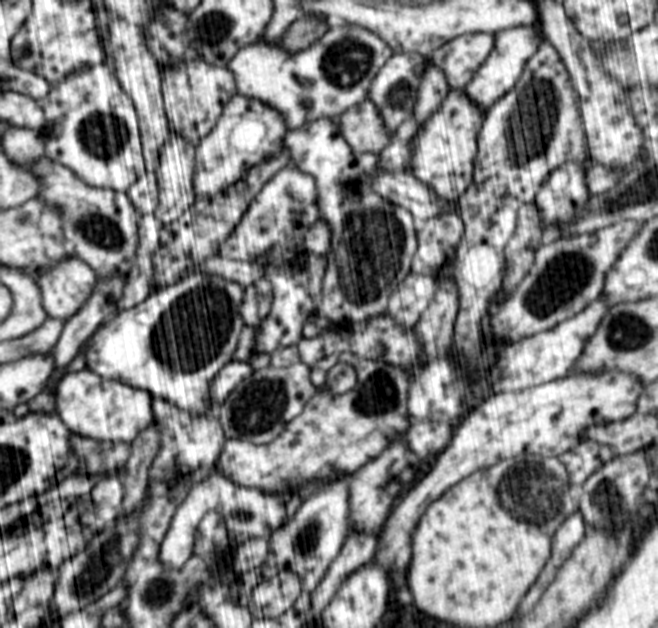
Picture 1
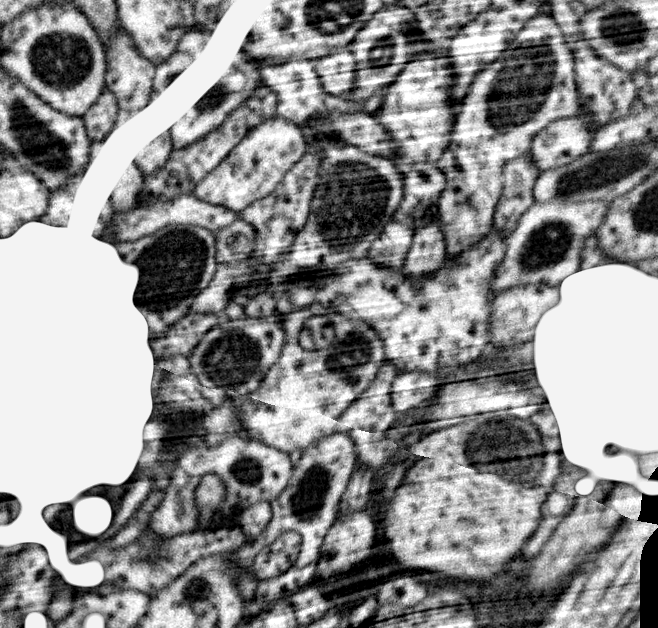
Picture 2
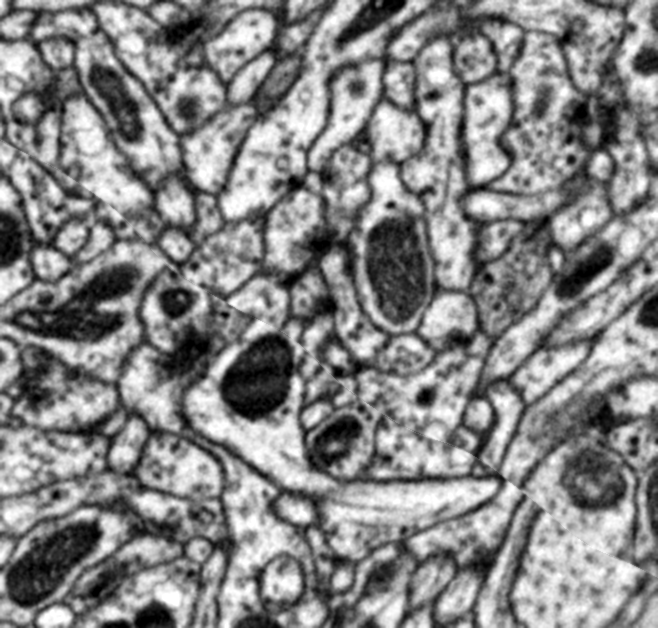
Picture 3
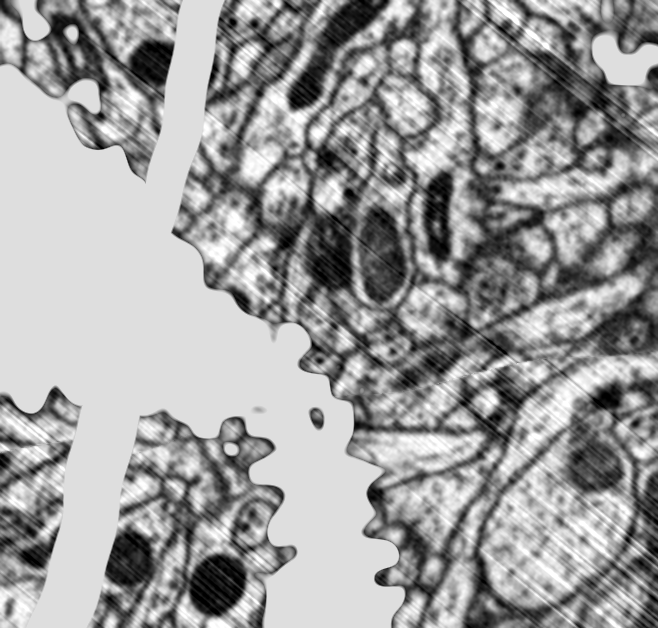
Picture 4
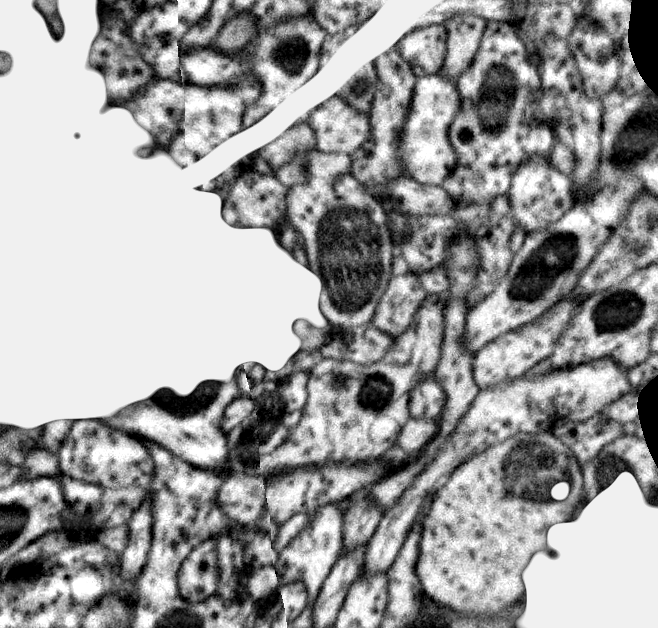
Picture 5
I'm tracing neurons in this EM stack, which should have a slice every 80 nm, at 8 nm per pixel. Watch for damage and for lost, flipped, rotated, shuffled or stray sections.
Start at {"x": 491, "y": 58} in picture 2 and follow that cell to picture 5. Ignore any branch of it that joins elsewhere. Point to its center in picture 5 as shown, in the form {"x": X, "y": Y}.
{"x": 464, "y": 33}

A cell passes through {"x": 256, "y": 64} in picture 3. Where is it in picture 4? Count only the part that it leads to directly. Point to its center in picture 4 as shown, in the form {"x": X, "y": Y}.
{"x": 245, "y": 57}

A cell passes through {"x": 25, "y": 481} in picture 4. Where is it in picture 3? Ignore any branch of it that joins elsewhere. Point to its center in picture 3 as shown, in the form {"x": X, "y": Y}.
{"x": 145, "y": 551}

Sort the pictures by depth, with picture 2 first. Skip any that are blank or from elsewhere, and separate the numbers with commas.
2, 1, 5, 3, 4

